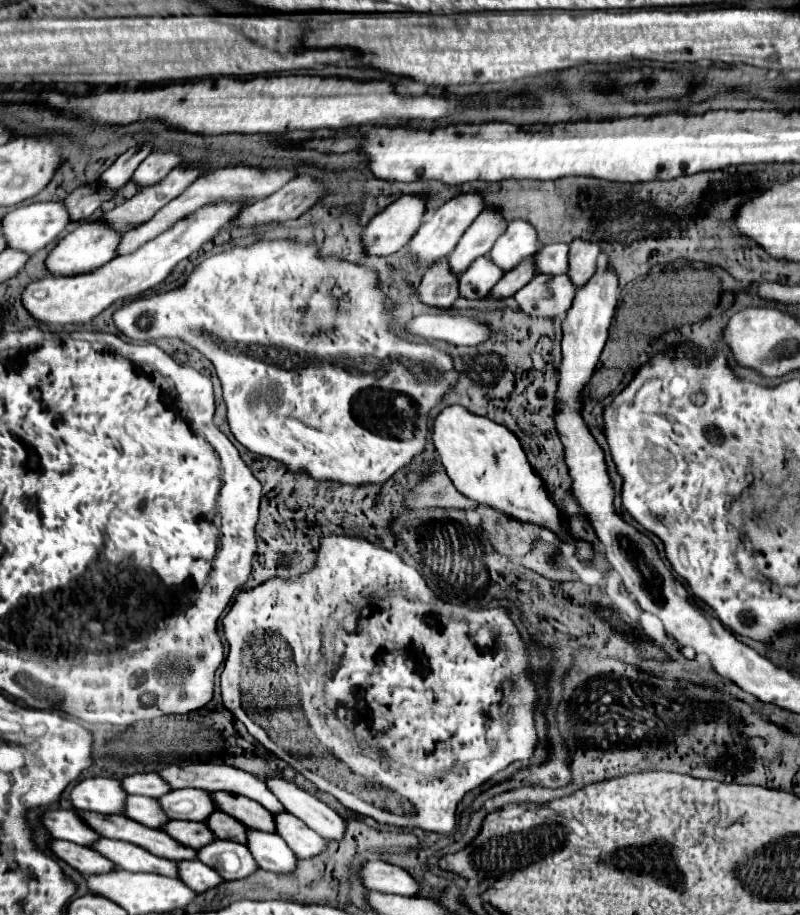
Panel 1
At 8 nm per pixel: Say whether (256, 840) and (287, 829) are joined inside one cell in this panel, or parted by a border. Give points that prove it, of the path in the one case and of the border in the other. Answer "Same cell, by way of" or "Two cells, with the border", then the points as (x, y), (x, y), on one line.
Two cells, with the border (275, 833), (285, 840), (289, 848), (298, 856), (298, 859)

